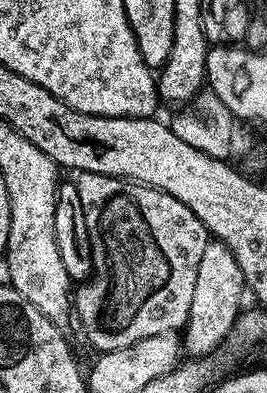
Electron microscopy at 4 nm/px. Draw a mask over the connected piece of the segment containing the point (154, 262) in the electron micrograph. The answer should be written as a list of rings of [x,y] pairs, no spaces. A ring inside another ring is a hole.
[[[77,173],[75,184],[79,191],[79,203],[83,203],[83,215],[87,218],[87,231],[91,235],[93,248],[93,275],[88,281],[78,284],[71,297],[71,306],[77,312],[77,325],[85,336],[85,341],[91,348],[97,349],[98,354],[113,352],[119,348],[131,347],[140,340],[152,336],[161,336],[165,332],[184,330],[191,311],[192,295],[195,292],[195,281],[198,274],[199,259],[203,259],[204,248],[211,240],[211,234],[201,220],[179,199],[167,195],[162,189],[152,189],[150,185],[139,185],[136,181],[126,181],[124,177],[108,177],[98,173]]]

